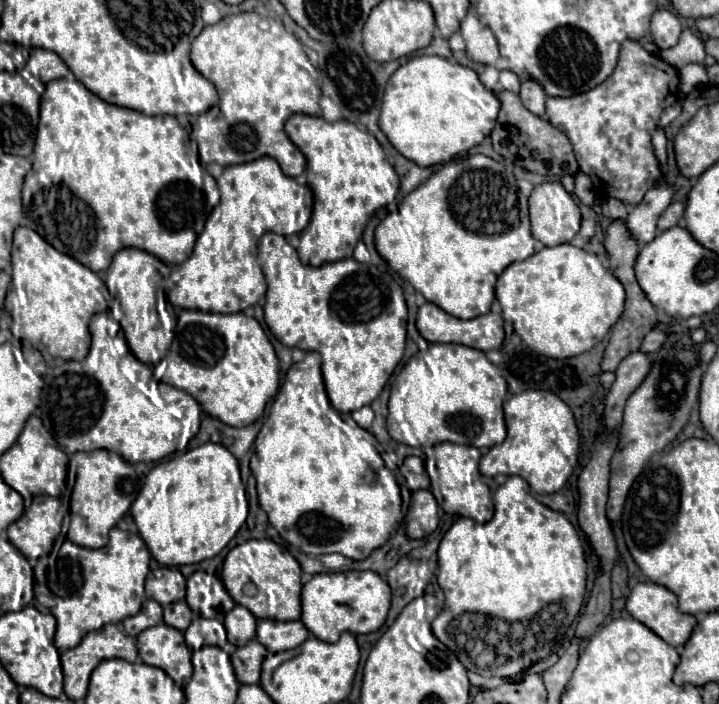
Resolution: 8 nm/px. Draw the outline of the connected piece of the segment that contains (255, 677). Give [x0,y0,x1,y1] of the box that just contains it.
[230,640,266,684]

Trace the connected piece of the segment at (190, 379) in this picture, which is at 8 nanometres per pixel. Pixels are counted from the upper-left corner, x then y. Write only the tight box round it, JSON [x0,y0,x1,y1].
[153,310,280,428]

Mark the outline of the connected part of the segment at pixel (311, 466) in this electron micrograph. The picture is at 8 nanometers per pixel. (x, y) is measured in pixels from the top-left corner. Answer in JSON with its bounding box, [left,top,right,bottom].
[250,352,403,560]

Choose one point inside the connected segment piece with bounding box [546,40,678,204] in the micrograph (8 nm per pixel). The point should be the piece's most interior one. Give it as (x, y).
(610, 127)

